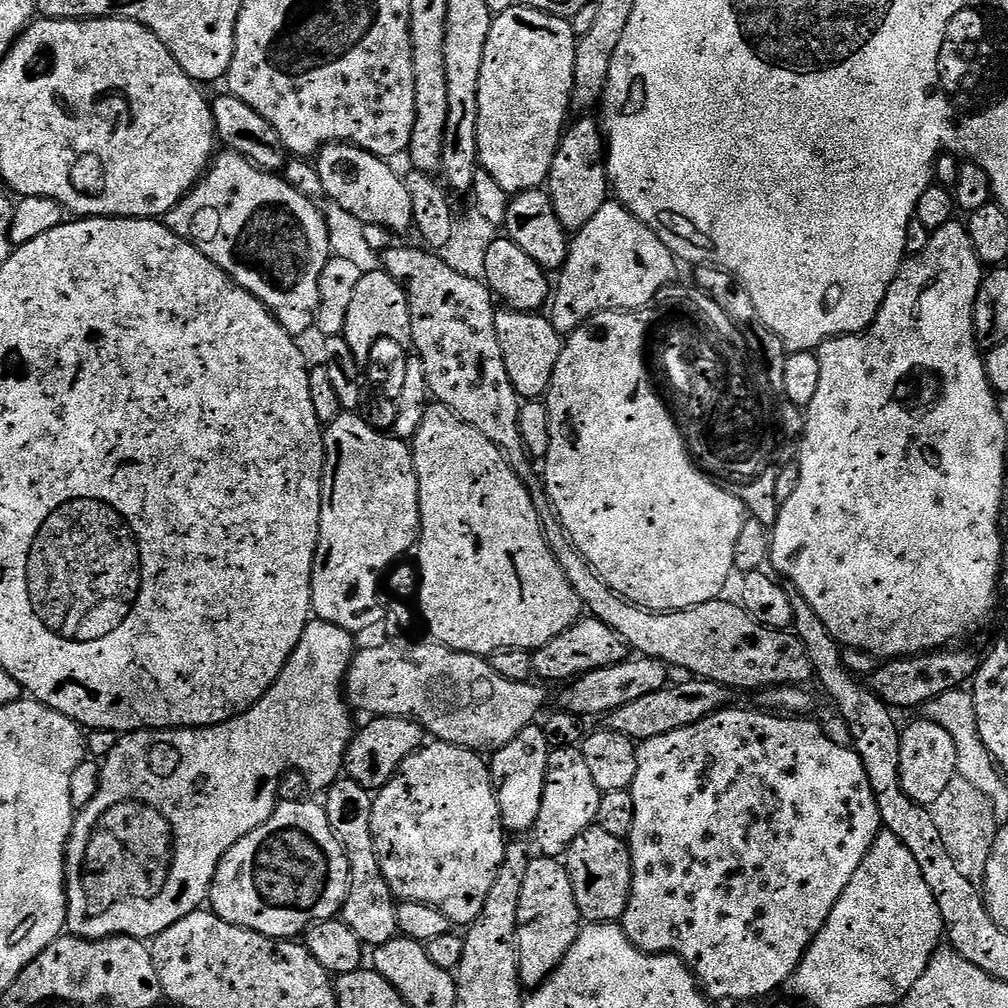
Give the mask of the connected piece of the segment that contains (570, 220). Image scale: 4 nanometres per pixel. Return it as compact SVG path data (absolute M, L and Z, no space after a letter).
M580 118L564 133L554 154L552 169L546 181L546 191L564 228L572 234L579 232L610 199L610 181L606 163L606 137L601 125L592 118Z

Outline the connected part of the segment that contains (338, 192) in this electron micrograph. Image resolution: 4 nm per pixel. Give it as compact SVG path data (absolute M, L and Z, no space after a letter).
M325 144L314 157L318 170L318 178L322 178L322 188L327 199L332 199L342 211L354 219L360 220L361 225L377 224L386 226L394 234L400 234L413 227L412 221L412 195L408 189L405 177L399 176L391 168L389 161L382 156L375 156L353 144Z

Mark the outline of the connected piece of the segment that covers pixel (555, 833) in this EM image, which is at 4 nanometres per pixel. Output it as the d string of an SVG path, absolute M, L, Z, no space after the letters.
M553 748L548 753L546 786L542 790L542 810L538 810L534 837L539 855L563 857L569 846L596 823L600 791L580 748Z

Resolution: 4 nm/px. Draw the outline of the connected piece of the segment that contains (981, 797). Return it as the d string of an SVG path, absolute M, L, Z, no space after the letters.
M957 775L930 806L930 811L938 834L942 834L942 842L946 842L946 850L950 850L954 862L958 862L958 870L967 876L982 878L986 874L986 862L990 862L988 850L994 846L998 827L995 806L988 796Z

